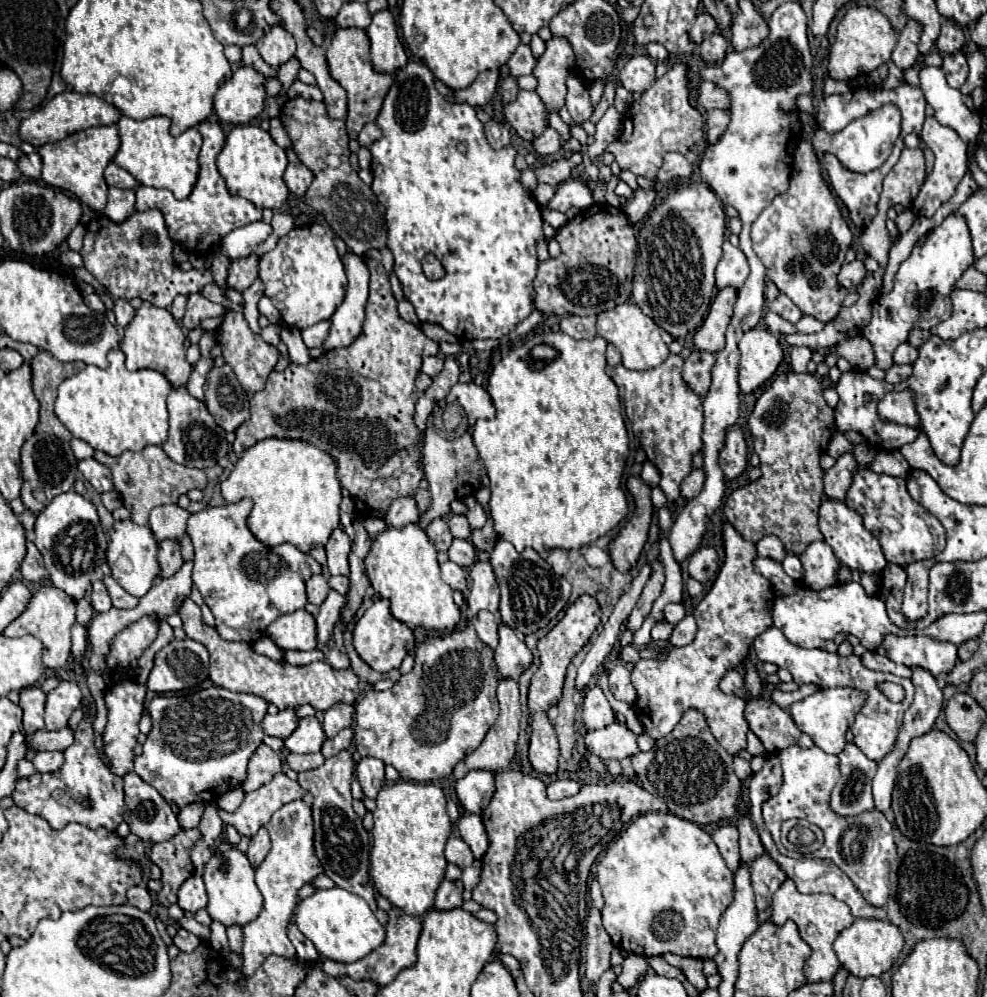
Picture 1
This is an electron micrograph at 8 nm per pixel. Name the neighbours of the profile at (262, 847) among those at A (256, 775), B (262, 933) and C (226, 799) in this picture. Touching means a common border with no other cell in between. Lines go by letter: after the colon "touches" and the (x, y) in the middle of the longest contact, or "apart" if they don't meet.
A: apart
B: touches (270, 847)
C: apart

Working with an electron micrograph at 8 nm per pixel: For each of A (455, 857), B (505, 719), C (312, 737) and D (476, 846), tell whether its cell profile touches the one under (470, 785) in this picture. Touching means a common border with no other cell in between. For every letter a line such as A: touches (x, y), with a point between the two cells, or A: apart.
A: apart
B: touches (476, 769)
C: apart
D: touches (472, 813)

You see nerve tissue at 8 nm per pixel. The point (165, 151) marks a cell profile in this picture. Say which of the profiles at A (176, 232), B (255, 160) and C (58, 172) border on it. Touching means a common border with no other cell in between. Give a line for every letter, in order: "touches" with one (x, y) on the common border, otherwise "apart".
A: touches (193, 182)
B: apart
C: touches (119, 139)

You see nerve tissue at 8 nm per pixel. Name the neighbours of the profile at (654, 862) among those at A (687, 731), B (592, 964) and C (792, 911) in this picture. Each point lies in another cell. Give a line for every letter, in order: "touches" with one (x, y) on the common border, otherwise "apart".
A: touches (686, 819)
B: touches (606, 930)
C: apart

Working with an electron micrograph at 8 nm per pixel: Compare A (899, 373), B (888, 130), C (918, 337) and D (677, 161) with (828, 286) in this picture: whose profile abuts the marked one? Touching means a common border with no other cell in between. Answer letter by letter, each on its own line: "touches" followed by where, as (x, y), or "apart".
A: apart
B: touches (813, 148)
C: apart
D: apart

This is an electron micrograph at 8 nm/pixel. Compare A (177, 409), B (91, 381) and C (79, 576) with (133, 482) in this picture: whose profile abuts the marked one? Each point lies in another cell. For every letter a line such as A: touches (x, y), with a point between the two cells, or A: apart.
A: touches (179, 462)
B: touches (126, 450)
C: apart

